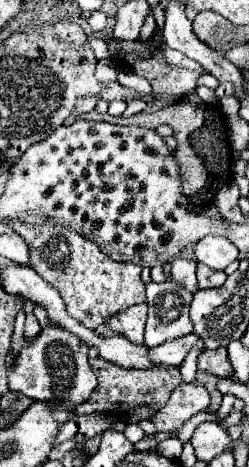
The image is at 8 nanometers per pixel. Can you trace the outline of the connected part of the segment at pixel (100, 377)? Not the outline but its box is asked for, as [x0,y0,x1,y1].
[77,359,181,415]

